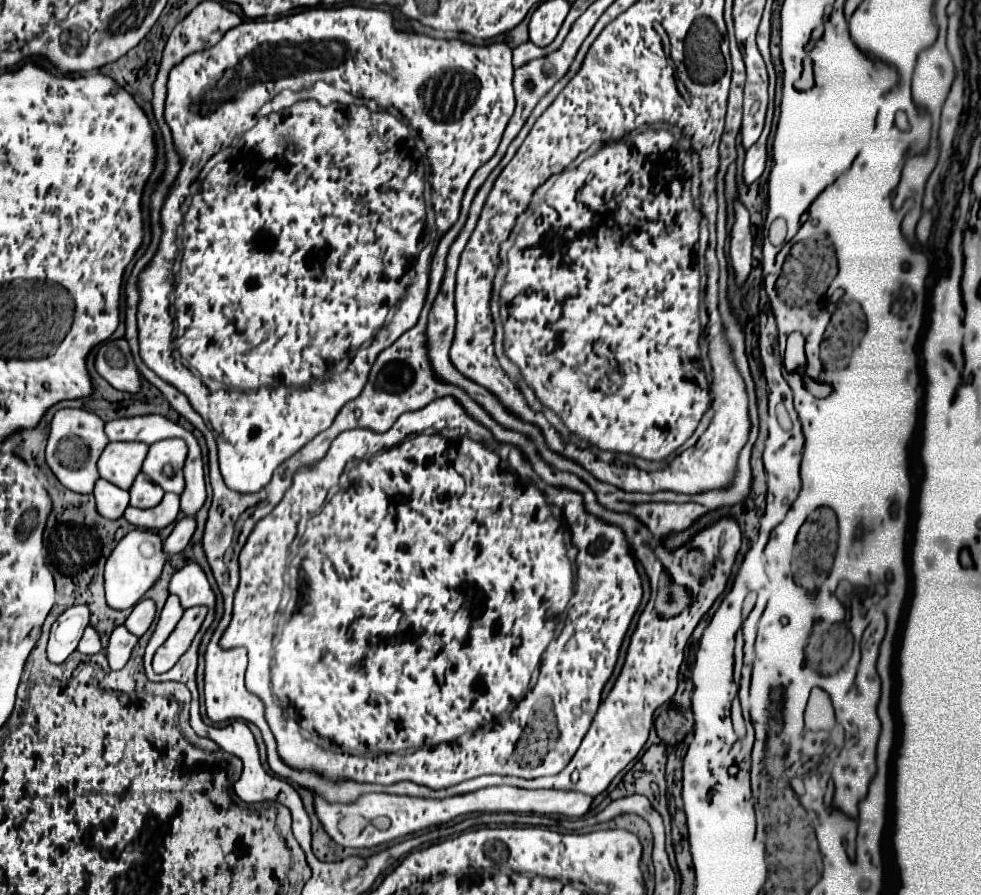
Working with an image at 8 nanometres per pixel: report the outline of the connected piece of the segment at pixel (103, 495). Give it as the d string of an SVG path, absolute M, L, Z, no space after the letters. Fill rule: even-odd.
M98 479L98 483L94 485L94 499L96 499L98 513L106 519L122 517L124 509L128 507L128 501L130 501L128 491L118 489L116 485L112 485L104 479Z

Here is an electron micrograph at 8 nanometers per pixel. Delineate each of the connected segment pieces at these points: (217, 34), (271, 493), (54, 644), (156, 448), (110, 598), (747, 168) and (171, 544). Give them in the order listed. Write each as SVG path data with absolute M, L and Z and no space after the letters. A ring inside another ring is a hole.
M202 1L202 3L198 3L198 5L186 15L186 19L182 19L182 21L174 27L174 31L170 33L170 37L168 37L168 41L166 41L166 47L164 47L164 53L162 53L162 61L160 61L160 69L158 69L156 81L154 81L154 85L152 85L154 95L166 95L166 79L168 79L170 69L172 69L176 63L180 63L186 55L192 55L192 53L196 53L196 51L202 51L206 43L218 43L218 41L222 39L222 35L224 35L228 29L232 29L232 27L236 27L236 25L240 25L240 23L242 23L242 19L240 19L236 13L224 9L224 7L222 7L220 3L216 3L216 1Z
M136 271L130 275L128 285L126 285L126 341L130 343L130 351L134 353L134 363L136 363L138 371L140 371L140 375L142 375L146 381L150 381L150 385L154 385L154 387L164 395L164 399L166 399L182 417L186 417L196 429L202 431L202 435L204 435L204 439L206 439L206 445L208 445L210 485L212 485L214 497L212 497L212 505L210 505L210 511L208 511L206 527L204 527L202 547L204 547L208 565L210 565L210 569L212 569L212 575L214 575L214 579L216 579L216 585L218 585L218 589L220 589L220 593L222 593L222 597L224 597L224 607L226 607L226 613L228 613L230 607L232 607L234 591L236 591L236 587L238 587L238 555L240 555L240 551L242 551L242 547L244 547L244 543L246 543L250 531L254 529L254 525L258 523L258 519L266 517L266 515L274 509L274 505L282 499L284 491L286 491L286 489L290 487L290 483L292 483L294 471L296 471L298 467L302 467L302 465L312 465L314 461L318 461L320 457L324 457L324 453L328 451L331 442L342 432L342 429L344 429L342 428L344 424L341 426L343 421L335 421L330 428L320 435L320 437L312 439L306 447L302 447L302 449L298 451L298 455L294 455L294 459L288 459L282 467L278 467L278 471L274 473L274 479L272 479L260 493L256 493L256 495L238 495L238 493L232 493L232 491L224 485L224 481L222 481L222 477L220 477L220 471L218 471L218 457L216 457L216 441L214 441L210 429L204 425L202 417L190 407L190 403L186 401L186 397L184 397L180 391L176 391L172 385L164 383L164 381L158 379L154 373L150 373L150 369L146 369L144 363L140 361L140 357L138 357L138 331L136 331L138 293L136 293L134 289L136 289Z
M76 605L66 609L50 629L50 639L46 647L46 655L50 663L60 665L78 645L86 625L88 625L88 607Z
M164 439L150 445L150 451L144 459L142 473L150 475L164 491L182 493L182 463L186 459L186 443L182 439Z
M134 529L126 533L120 543L110 553L106 567L104 567L104 593L106 603L112 609L130 609L134 607L140 597L154 585L154 581L160 577L160 571L164 563L168 561L168 555L162 553L162 539L144 529Z
M768 127L764 129L764 135L758 139L758 143L754 143L754 147L746 149L746 157L744 157L744 183L750 185L754 183L766 165L766 139L768 139Z
M182 517L180 521L176 521L174 531L172 531L170 537L164 541L164 551L166 551L168 555L180 553L180 551L188 545L188 541L190 541L194 529L196 529L194 517Z

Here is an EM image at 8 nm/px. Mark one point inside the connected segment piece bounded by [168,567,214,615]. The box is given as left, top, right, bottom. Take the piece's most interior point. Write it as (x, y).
(184, 583)

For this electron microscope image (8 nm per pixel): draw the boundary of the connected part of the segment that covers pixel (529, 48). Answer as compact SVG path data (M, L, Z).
M560 31L560 35L558 35L548 47L536 47L536 45L530 43L530 41L528 41L528 43L522 43L520 47L514 49L512 65L514 65L514 67L520 67L520 65L526 65L526 63L532 61L532 59L538 59L538 57L546 57L546 55L550 55L552 51L556 51L556 49L562 45L564 37L566 37L566 31Z

